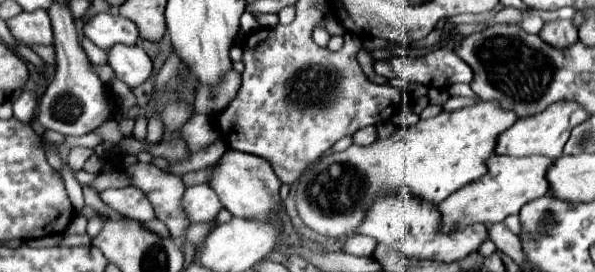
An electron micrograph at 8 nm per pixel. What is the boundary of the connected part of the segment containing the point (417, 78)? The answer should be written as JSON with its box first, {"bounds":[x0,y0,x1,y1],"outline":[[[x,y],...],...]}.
{"bounds":[392,35,474,89],"outline":[[[450,35],[446,47],[434,49],[422,57],[396,57],[392,59],[392,69],[398,77],[408,83],[418,83],[436,89],[448,89],[450,85],[470,83],[474,73],[470,71],[468,63],[454,55],[454,47],[464,39],[464,35]]]}

